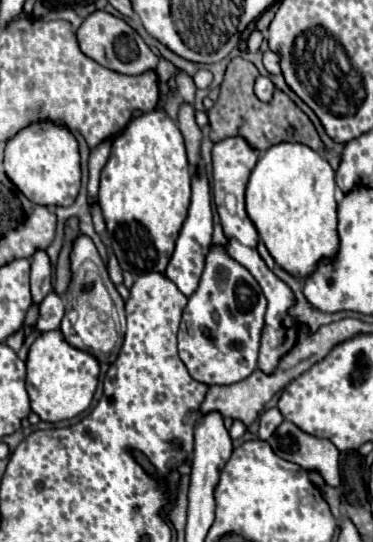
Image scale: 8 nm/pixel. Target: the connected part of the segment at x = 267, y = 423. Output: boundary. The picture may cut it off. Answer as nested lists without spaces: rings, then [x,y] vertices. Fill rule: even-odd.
[[[269,408],[269,410],[265,410],[265,414],[261,416],[259,438],[261,438],[261,440],[267,440],[267,438],[275,432],[275,428],[277,428],[281,422],[283,422],[283,416],[281,416],[279,408]]]

